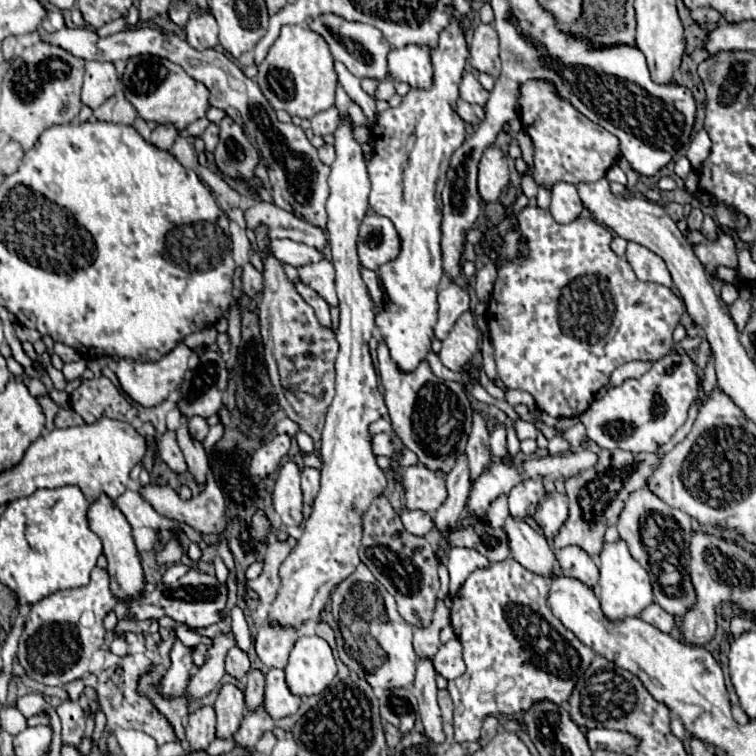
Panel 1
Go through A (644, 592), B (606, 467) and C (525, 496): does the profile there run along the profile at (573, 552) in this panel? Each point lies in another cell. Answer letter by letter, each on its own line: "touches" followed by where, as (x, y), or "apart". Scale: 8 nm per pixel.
A: touches (598, 573)
B: touches (577, 546)
C: apart

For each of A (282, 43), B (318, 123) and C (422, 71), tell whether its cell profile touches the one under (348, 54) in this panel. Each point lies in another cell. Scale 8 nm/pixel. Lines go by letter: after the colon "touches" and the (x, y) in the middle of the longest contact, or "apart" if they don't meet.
A: touches (323, 40)
B: apart
C: touches (386, 63)

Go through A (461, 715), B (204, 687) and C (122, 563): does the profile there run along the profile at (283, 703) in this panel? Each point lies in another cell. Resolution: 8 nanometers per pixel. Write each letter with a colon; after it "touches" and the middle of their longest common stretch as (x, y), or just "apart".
A: apart
B: apart
C: apart

